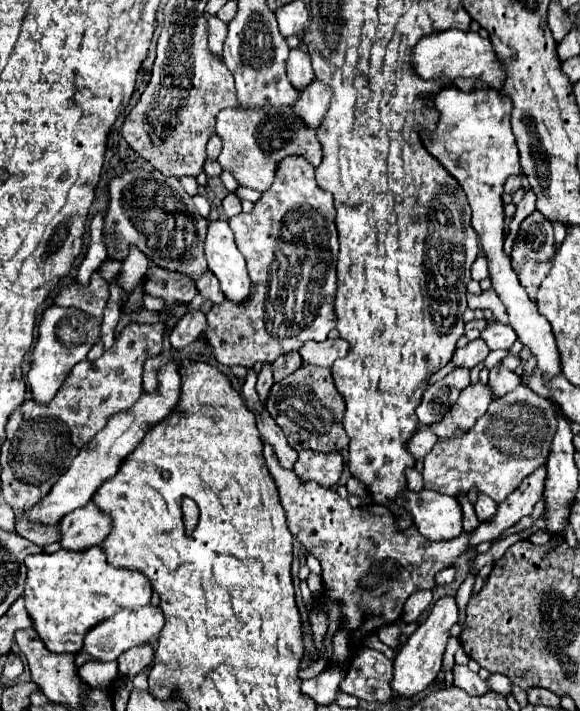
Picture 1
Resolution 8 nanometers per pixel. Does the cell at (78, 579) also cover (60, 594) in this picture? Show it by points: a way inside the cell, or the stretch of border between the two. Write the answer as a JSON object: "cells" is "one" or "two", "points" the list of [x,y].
{"cells":"one","points":[[66,584]]}

